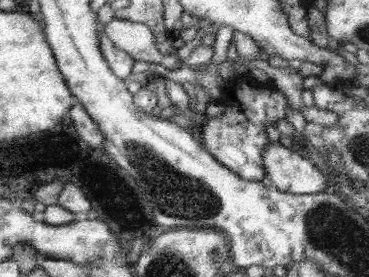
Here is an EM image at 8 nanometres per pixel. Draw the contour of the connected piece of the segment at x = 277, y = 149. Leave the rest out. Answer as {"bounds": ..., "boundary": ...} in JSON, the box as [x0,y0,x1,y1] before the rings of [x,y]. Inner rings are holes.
{"bounds":[264,144,330,195],"boundary":[[[270,144],[264,150],[264,176],[271,180],[271,186],[294,195],[324,193],[324,190],[328,190],[330,184],[316,164],[310,164],[308,159],[295,151],[281,144]]]}

